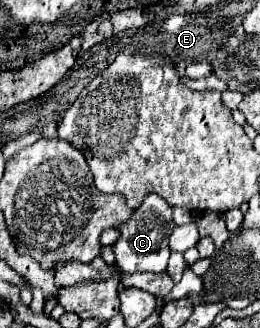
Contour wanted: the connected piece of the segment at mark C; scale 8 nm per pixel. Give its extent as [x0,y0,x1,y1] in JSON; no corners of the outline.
[113,195,173,273]

